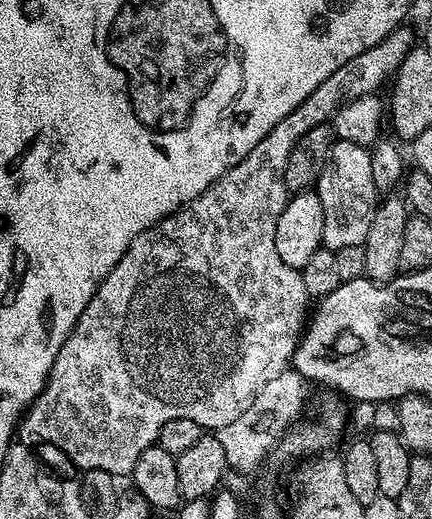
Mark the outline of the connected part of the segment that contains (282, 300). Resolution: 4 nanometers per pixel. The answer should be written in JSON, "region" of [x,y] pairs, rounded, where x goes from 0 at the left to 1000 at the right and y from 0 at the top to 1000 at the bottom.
{"region":[[[926,52],[912,56],[882,83],[854,91],[854,98],[836,98],[836,106],[808,114],[799,129],[780,129],[780,137],[771,137],[771,145],[762,145],[762,152],[752,152],[752,160],[743,160],[743,168],[734,168],[734,175],[725,175],[725,183],[715,183],[706,198],[669,214],[669,222],[660,222],[660,229],[650,229],[650,237],[641,237],[641,245],[632,245],[632,252],[623,252],[623,260],[613,260],[613,268],[604,268],[604,276],[595,276],[595,283],[586,283],[586,291],[576,291],[576,299],[567,299],[567,306],[549,314],[549,322],[512,337],[512,345],[495,349],[438,393],[412,403],[407,410],[391,412],[382,422],[366,426],[352,441],[338,441],[326,453],[317,453],[317,461],[308,461],[289,491],[280,491],[262,522],[252,522],[252,530],[243,530],[243,538],[225,553],[215,576],[206,576],[188,615],[178,615],[169,638],[150,653],[141,676],[132,680],[118,719],[109,724],[109,742],[90,755],[90,767],[53,798],[39,821],[39,842],[51,855],[81,861],[88,859],[88,850],[102,850],[109,857],[130,857],[183,908],[252,908],[269,923],[285,923],[308,908],[317,884],[326,884],[326,869],[366,852],[373,823],[382,823],[391,807],[447,807],[447,815],[456,815],[475,830],[502,830],[539,815],[539,807],[558,807],[558,800],[576,792],[581,773],[600,759],[604,746],[613,746],[623,730],[641,730],[641,723],[650,723],[650,715],[660,715],[676,701],[683,671],[692,667],[692,653],[706,640],[706,620],[715,611],[715,574],[706,561],[701,528],[650,501],[650,491],[641,491],[637,466],[641,422],[650,422],[650,407],[660,407],[669,378],[655,343],[660,314],[669,314],[669,291],[697,268],[697,260],[706,260],[706,252],[725,252],[725,245],[759,239],[778,210],[787,210],[801,195],[856,179],[877,179],[884,164],[907,154],[910,143],[924,133],[938,106],[963,79],[963,66],[958,71],[942,52]]]}

